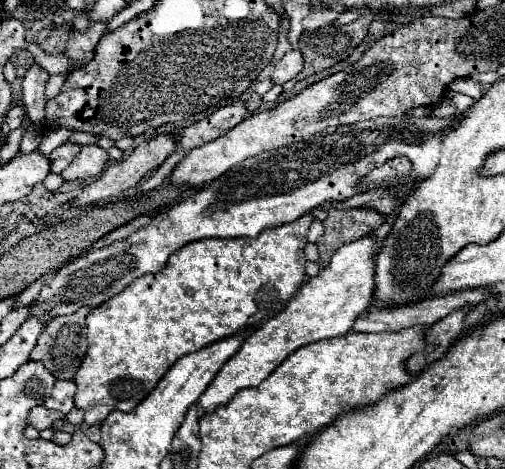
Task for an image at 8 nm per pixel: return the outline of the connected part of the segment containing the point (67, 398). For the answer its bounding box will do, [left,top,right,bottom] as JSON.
[44,381,76,413]

